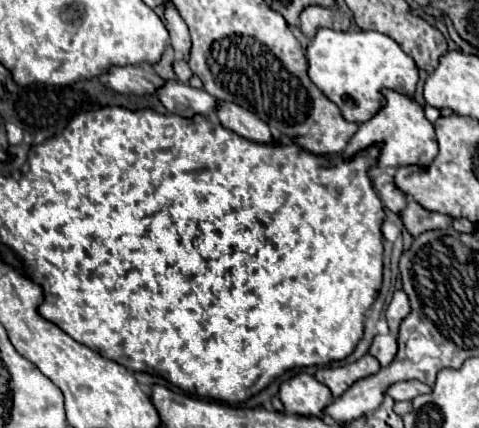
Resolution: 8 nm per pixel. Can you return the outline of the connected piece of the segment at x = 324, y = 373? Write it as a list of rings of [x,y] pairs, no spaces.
[[[365,354],[363,358],[359,358],[357,362],[347,364],[347,366],[337,366],[337,368],[325,366],[325,368],[319,368],[315,372],[315,378],[331,390],[333,398],[337,398],[353,382],[357,382],[359,378],[365,378],[367,374],[373,374],[375,370],[379,370],[379,362],[375,358],[371,358],[371,354]]]

